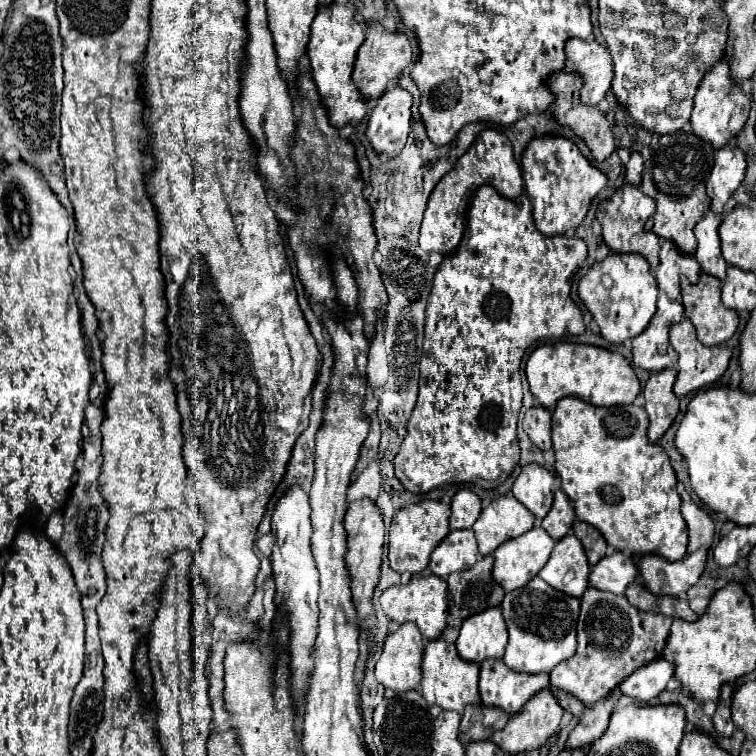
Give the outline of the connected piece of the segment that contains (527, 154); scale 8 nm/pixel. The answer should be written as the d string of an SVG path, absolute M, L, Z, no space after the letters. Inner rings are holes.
M541 135L527 143L521 155L527 195L533 203L535 225L543 235L563 235L577 229L593 197L607 185L605 173L593 167L577 145L559 135Z

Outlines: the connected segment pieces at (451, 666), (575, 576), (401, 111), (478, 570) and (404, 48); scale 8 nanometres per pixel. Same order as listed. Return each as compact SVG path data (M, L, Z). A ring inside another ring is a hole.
M447 627L439 639L433 639L425 647L423 655L423 681L421 681L421 695L429 705L439 705L447 711L461 713L465 705L481 705L479 697L479 665L467 663L457 655L455 641L459 635L459 627Z
M567 533L567 537L557 541L547 565L539 571L539 577L553 589L579 599L589 587L589 573L591 569L581 541L573 533Z
M401 87L387 89L369 117L367 137L377 153L397 157L407 141L411 129L413 97Z
M487 555L477 561L475 567L451 573L449 585L449 613L459 619L467 619L483 609L501 605L505 591L491 575L493 557Z
M369 21L367 31L365 31L365 41L357 51L357 61L353 69L353 81L359 85L361 93L365 99L379 97L385 89L387 83L395 77L401 75L401 71L411 63L411 43L407 35L403 33L389 33L381 23Z

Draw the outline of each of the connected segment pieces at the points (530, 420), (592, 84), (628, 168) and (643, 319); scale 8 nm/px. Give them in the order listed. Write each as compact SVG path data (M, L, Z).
M531 407L525 413L523 429L529 435L529 439L541 449L551 449L551 413L545 407Z
M571 37L565 45L565 53L573 69L585 81L581 99L589 105L597 105L601 99L605 99L613 79L613 59L609 51L597 41Z
M631 153L629 161L625 163L625 179L629 185L637 185L641 181L641 171L643 171L643 159L639 153Z
M609 253L603 261L595 263L579 281L579 297L587 311L593 315L601 329L601 335L621 345L625 339L633 339L651 321L657 311L657 281L649 269L649 263L641 255Z

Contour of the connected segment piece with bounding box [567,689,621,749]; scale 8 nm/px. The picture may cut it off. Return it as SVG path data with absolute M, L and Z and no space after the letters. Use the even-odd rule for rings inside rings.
M615 689L615 693L611 697L587 707L579 725L569 733L567 749L579 749L579 747L591 745L599 735L603 735L607 729L611 711L613 711L615 703L619 701L619 697L621 697L621 691Z

